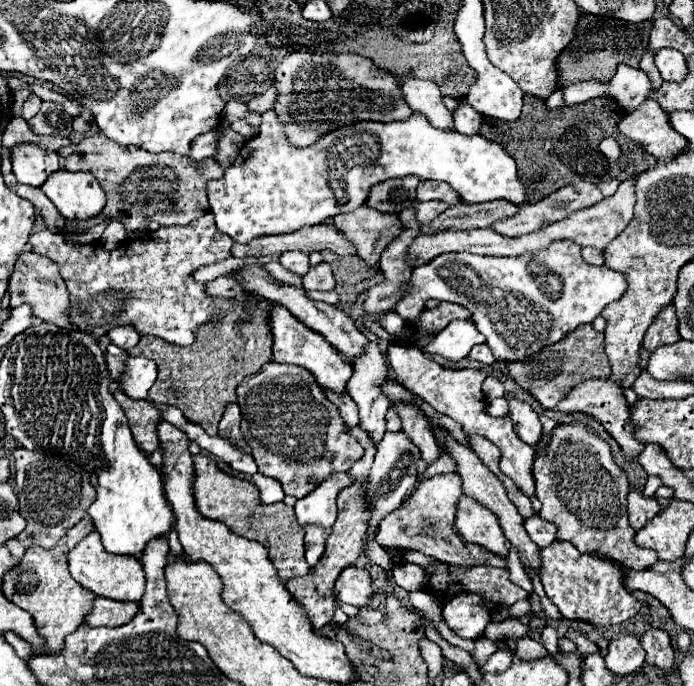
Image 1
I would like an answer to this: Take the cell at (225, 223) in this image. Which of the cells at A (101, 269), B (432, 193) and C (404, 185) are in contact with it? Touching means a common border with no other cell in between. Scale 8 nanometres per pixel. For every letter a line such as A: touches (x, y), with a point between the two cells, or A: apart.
A: touches (218, 228)
B: touches (448, 185)
C: touches (389, 179)

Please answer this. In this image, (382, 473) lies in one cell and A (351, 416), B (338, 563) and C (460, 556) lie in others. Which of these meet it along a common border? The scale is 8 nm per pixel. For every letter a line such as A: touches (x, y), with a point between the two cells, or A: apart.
A: apart
B: touches (365, 488)
C: touches (394, 509)

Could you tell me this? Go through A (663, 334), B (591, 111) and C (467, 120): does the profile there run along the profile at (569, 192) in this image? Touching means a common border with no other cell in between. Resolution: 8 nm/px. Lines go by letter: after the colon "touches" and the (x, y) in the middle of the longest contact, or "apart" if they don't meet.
A: apart
B: touches (563, 187)
C: apart

